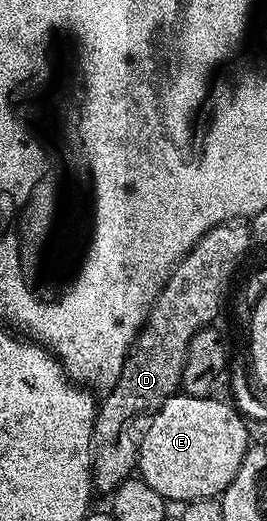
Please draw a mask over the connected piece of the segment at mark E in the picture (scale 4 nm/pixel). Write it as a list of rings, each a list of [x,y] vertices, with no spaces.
[[[185,393],[168,397],[168,401],[162,403],[162,408],[146,426],[142,443],[138,447],[137,474],[145,483],[152,485],[156,493],[160,493],[168,501],[174,502],[175,499],[178,505],[185,505],[191,499],[213,499],[221,496],[222,492],[228,489],[228,485],[232,485],[232,477],[236,477],[251,446],[244,418],[237,406],[229,402],[221,403],[214,398]]]

